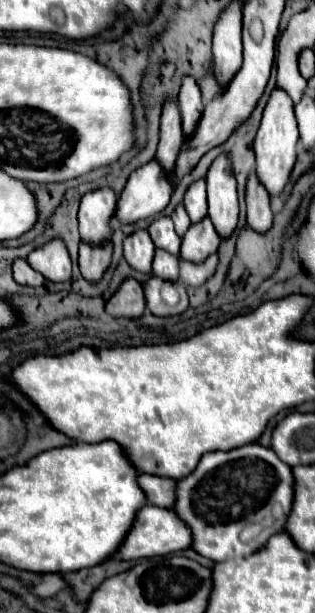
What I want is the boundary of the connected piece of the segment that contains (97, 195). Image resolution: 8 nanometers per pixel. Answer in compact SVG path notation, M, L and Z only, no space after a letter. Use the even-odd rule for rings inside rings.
M109 187L89 191L81 197L79 233L83 241L101 243L105 239L111 239L113 233L111 217L115 211L115 203L117 203L117 195Z

